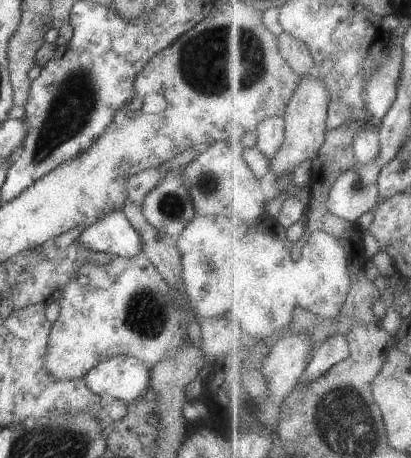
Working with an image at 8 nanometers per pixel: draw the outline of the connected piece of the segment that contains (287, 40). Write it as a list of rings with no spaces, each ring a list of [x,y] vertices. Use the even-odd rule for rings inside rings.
[[[288,31],[281,34],[281,51],[286,60],[293,66],[296,72],[303,77],[314,76],[317,73],[317,62],[310,45],[304,40],[291,35]]]

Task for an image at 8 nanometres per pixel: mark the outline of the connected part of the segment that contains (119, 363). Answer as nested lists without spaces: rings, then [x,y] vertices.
[[[113,356],[100,361],[83,377],[99,397],[112,396],[126,405],[139,401],[150,390],[150,368],[129,356]]]

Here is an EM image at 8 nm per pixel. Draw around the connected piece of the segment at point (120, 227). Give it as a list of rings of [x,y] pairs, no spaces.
[[[121,210],[108,213],[96,224],[84,229],[76,242],[87,251],[116,257],[131,257],[141,252],[139,232],[127,221]]]

